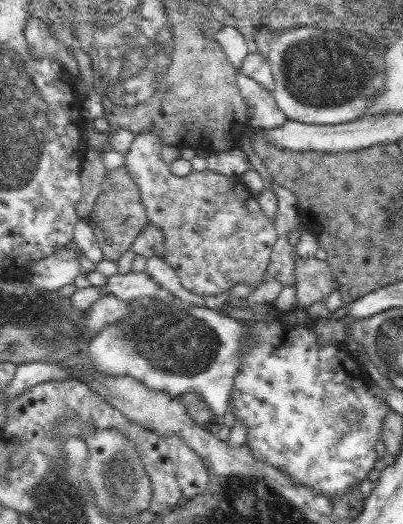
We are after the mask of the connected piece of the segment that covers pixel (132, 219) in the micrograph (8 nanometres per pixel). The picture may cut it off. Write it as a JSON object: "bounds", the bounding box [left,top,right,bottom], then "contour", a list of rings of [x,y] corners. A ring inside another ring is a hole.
{"bounds":[87,161,148,260],"contour":[[[125,161],[112,169],[104,178],[98,200],[87,218],[95,238],[100,242],[104,257],[118,260],[132,245],[132,240],[148,221],[147,210],[141,197],[140,184],[136,182],[130,166]]]}

